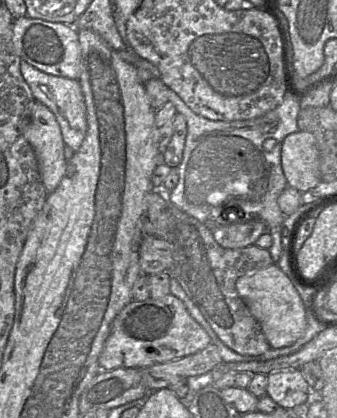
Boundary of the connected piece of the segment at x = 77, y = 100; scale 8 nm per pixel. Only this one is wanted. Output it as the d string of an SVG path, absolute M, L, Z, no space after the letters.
M23 60L20 70L35 101L45 105L55 115L64 144L77 151L87 132L86 105L79 81L44 73Z

